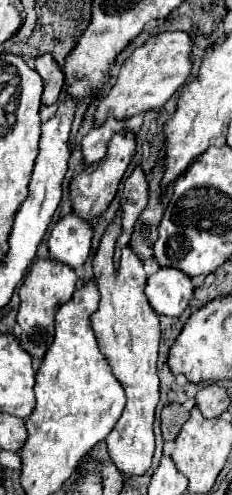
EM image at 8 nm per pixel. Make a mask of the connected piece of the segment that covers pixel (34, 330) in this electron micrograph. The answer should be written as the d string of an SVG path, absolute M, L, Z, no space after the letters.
M35 259L29 273L25 275L25 281L19 287L21 305L17 311L17 323L21 327L21 337L19 337L21 347L29 351L33 357L43 359L45 351L49 349L49 343L55 337L55 327L53 327L55 313L63 303L67 303L73 297L75 283L77 283L75 269L59 265L53 259Z

